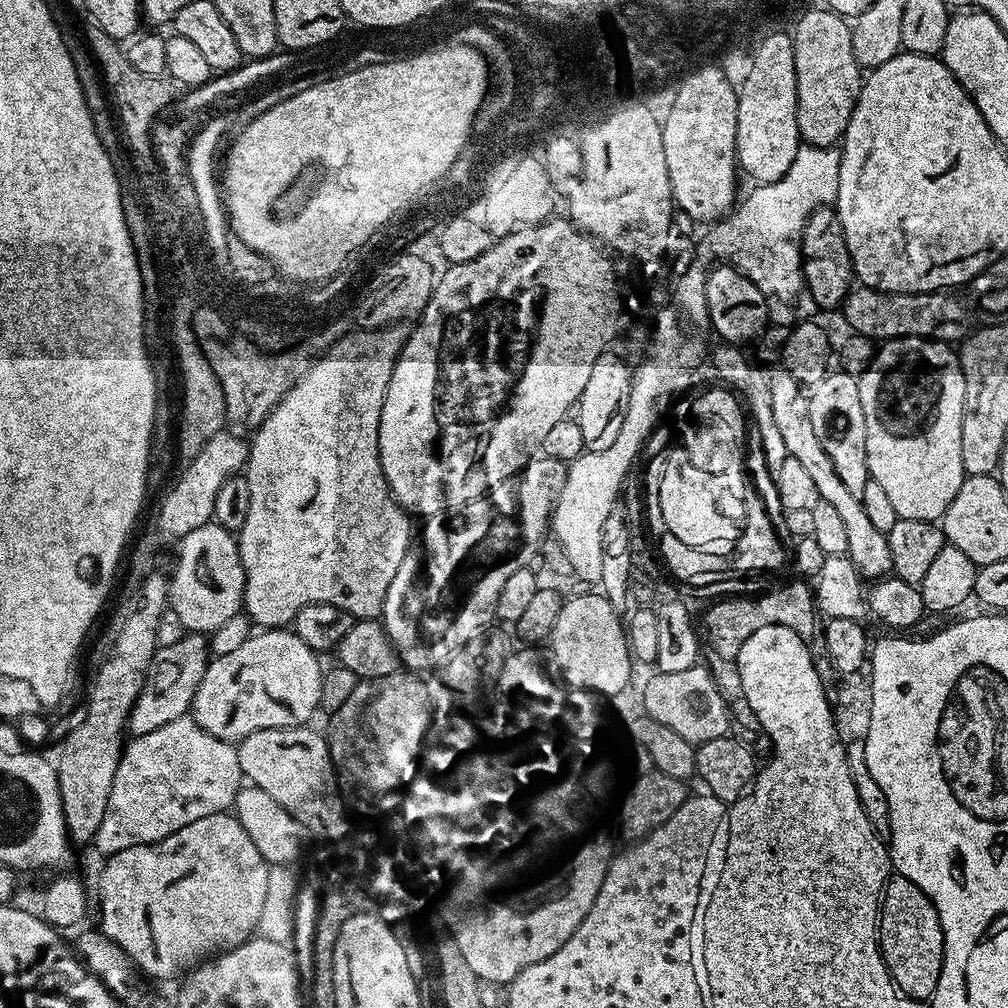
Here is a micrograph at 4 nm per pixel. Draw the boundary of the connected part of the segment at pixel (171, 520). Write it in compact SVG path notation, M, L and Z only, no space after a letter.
M221 430L202 446L195 458L187 461L184 473L176 480L176 485L164 496L160 504L160 517L156 524L166 539L179 542L190 530L198 530L198 526L209 523L214 517L214 498L218 498L218 490L222 482L237 475L247 465L249 441L235 436L229 430Z

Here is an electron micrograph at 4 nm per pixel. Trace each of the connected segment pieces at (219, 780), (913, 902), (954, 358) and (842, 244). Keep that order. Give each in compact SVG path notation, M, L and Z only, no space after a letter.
M188 714L174 718L174 722L166 722L166 726L158 726L158 730L150 730L150 734L129 739L120 754L118 774L114 774L110 802L102 818L102 826L98 826L94 848L101 852L101 857L107 858L130 846L158 842L182 830L182 826L198 822L198 818L210 818L210 814L228 812L235 805L236 796L242 787L236 749L235 743L219 740L214 734L207 733Z
M889 875L880 898L878 939L884 964L897 988L915 1000L931 1001L942 974L944 931L934 902L910 878Z
M901 336L899 340L881 343L870 367L858 376L862 414L866 414L868 474L881 484L899 518L939 521L964 481L962 422L966 382L959 355L948 348L951 347L939 338Z
M820 207L810 214L800 239L800 254L804 258L804 281L817 309L839 309L854 287L854 273L850 250L842 234L842 222L838 218L835 207Z

